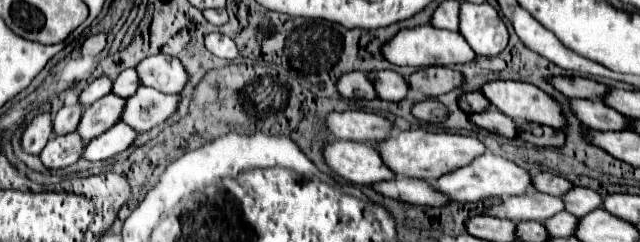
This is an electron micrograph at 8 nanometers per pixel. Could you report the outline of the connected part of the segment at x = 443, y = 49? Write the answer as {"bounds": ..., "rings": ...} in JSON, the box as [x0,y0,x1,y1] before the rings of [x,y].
{"bounds":[384,26,476,66],"rings":[[[420,26],[420,28],[410,28],[406,32],[398,32],[384,46],[384,58],[396,66],[432,66],[432,64],[454,66],[474,60],[476,52],[468,46],[466,38],[460,32],[438,30],[434,26]]]}

